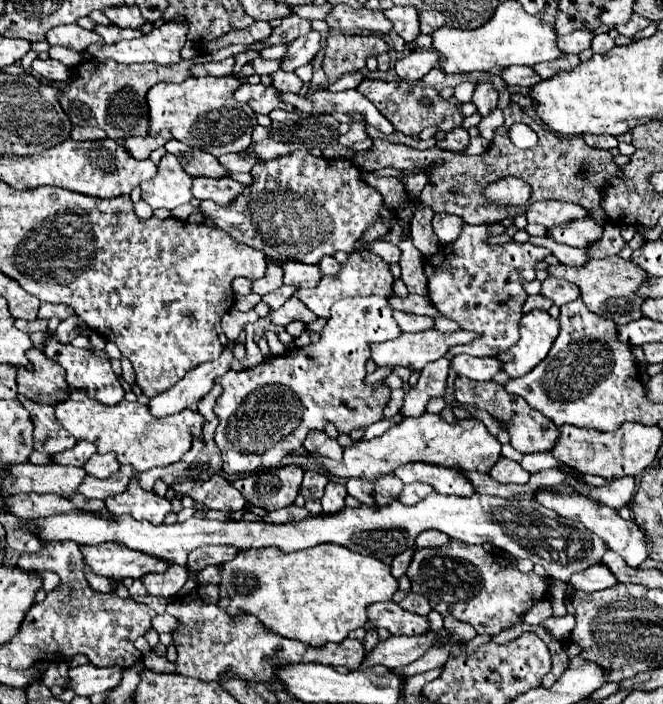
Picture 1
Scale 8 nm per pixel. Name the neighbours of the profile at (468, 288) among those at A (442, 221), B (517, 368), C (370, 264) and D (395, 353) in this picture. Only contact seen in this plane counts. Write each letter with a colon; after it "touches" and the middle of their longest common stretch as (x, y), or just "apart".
A: touches (455, 239)
B: touches (519, 337)
C: apart
D: touches (471, 341)

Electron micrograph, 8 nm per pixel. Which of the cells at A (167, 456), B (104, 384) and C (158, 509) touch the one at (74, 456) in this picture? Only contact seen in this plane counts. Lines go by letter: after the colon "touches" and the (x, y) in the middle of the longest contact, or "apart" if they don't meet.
A: touches (90, 442)
B: apart
C: apart

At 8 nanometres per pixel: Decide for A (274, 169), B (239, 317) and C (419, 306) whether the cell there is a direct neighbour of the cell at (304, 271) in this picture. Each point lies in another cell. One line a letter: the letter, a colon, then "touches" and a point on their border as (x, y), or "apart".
A: touches (298, 261)
B: apart
C: apart

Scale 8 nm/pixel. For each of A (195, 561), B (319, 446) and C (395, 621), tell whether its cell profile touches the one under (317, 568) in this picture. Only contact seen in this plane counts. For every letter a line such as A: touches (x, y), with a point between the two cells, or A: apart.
A: touches (231, 559)
B: apart
C: touches (375, 603)

